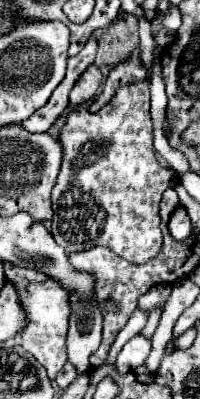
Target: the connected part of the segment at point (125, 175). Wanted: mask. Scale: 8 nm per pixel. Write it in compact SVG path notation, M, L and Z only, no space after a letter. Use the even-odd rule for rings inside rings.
M146 80L124 86L116 92L100 112L92 114L86 108L76 108L68 114L60 134L64 146L64 162L58 174L58 182L52 190L52 236L66 252L88 250L92 246L108 246L118 256L132 264L142 264L154 258L162 246L158 204L162 192L176 184L176 174L158 166L152 144L152 120L150 120L150 86Z

